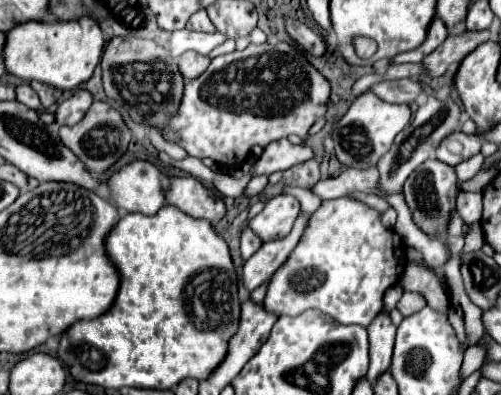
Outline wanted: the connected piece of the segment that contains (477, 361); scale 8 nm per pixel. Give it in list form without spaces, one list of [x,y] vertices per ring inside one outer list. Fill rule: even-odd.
[[[471,345],[467,351],[465,351],[465,359],[463,359],[463,367],[461,367],[461,375],[463,379],[469,377],[475,369],[479,369],[483,365],[483,351],[479,351],[479,347]]]

